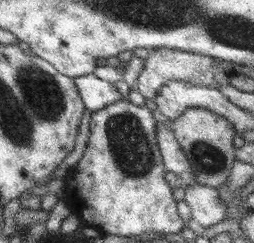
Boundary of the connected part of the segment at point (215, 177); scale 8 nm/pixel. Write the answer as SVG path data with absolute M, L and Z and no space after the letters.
M188 108L169 123L176 141L190 166L190 174L197 184L217 188L226 182L227 175L234 161L233 136L236 131L219 114L204 108Z

